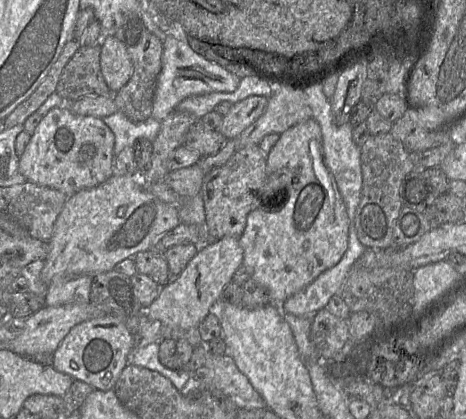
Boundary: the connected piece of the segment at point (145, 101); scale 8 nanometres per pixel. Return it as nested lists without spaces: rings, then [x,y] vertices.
[[[130,18],[114,35],[126,46],[133,63],[132,77],[124,87],[114,93],[115,103],[118,111],[130,121],[144,122],[152,116],[156,82],[162,67],[163,42],[151,33],[139,18]]]

